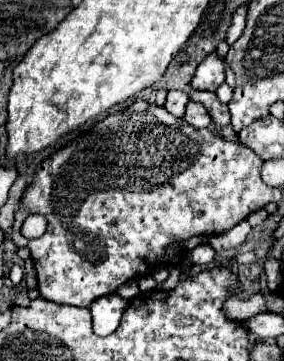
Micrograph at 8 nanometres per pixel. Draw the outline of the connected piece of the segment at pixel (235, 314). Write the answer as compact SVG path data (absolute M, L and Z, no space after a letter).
M254 294L248 300L240 300L234 296L224 304L224 312L232 320L248 320L264 310L266 310L266 302L264 302L262 294Z

